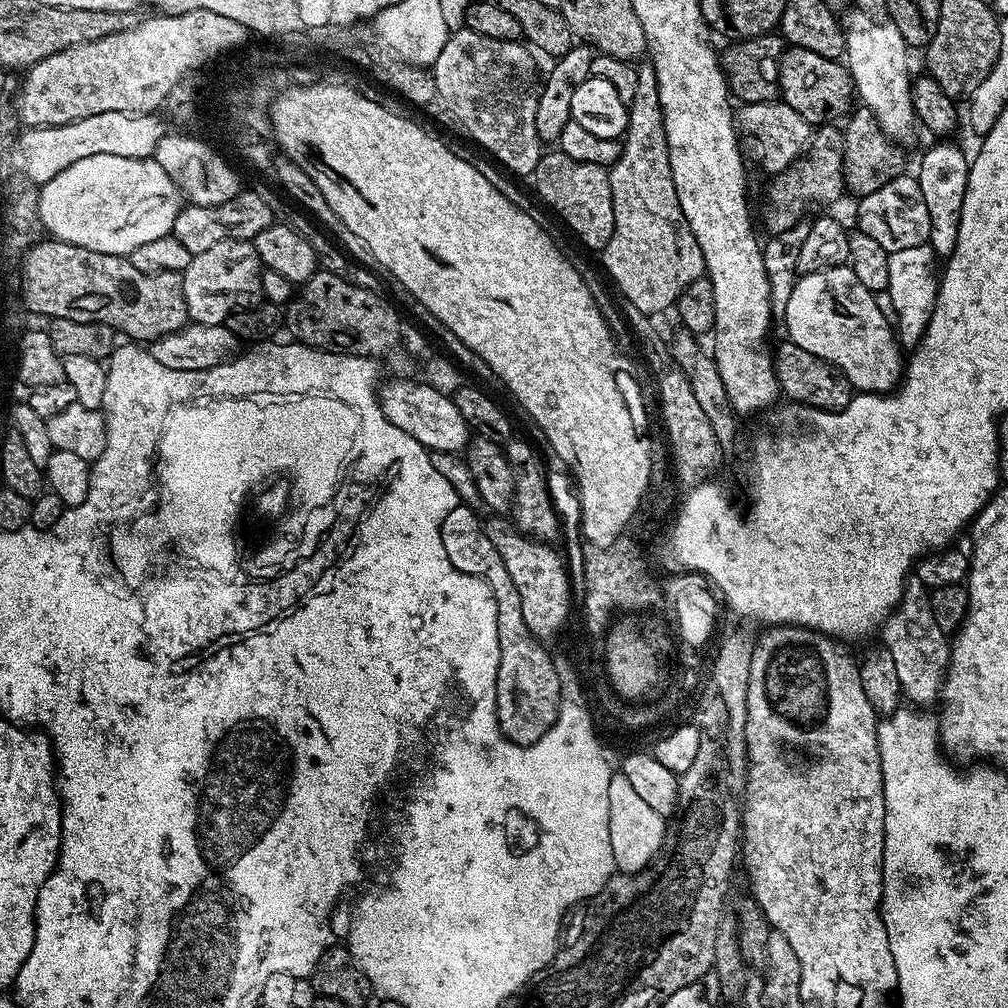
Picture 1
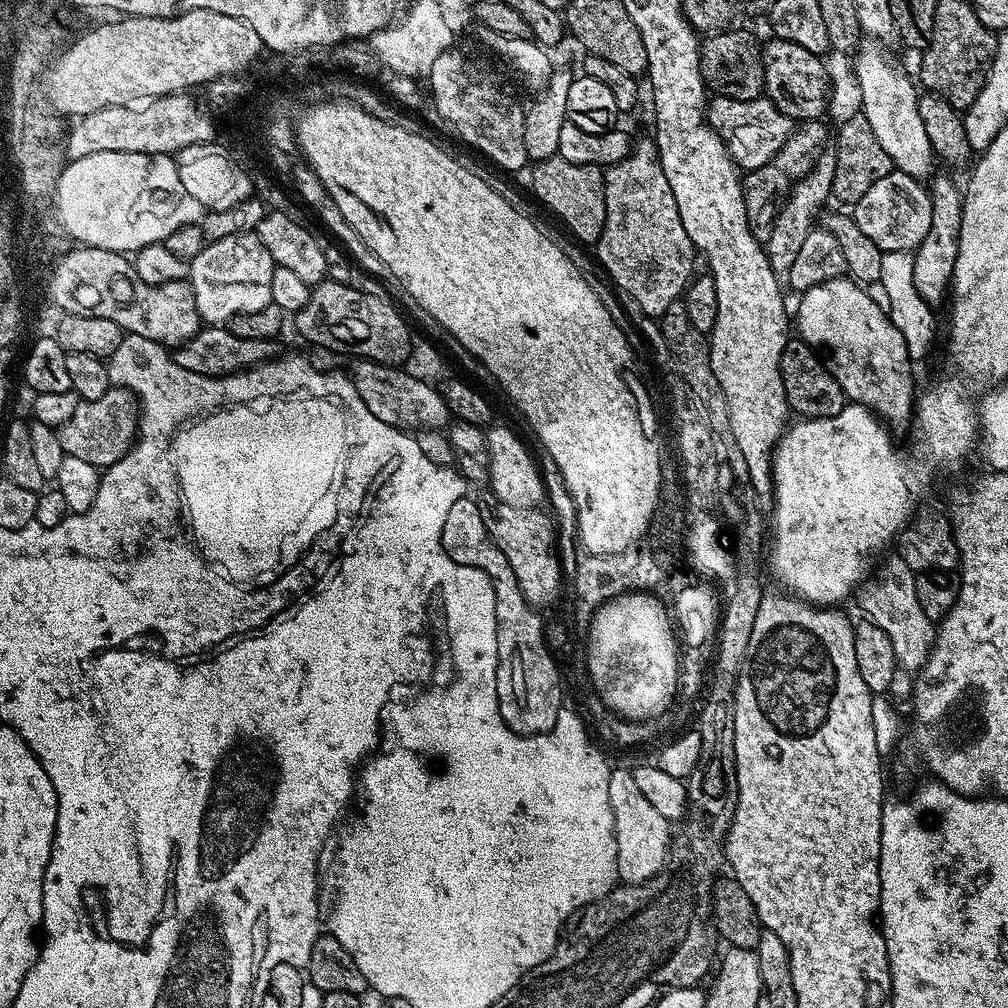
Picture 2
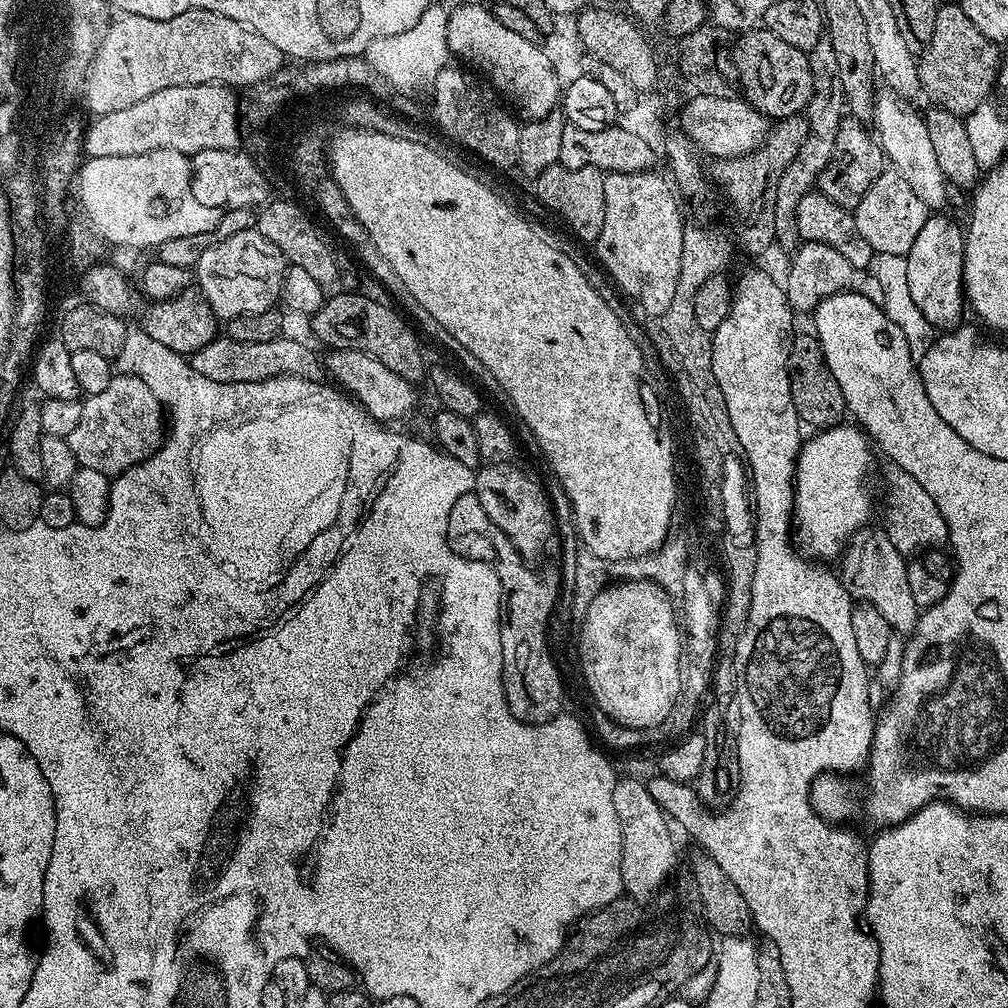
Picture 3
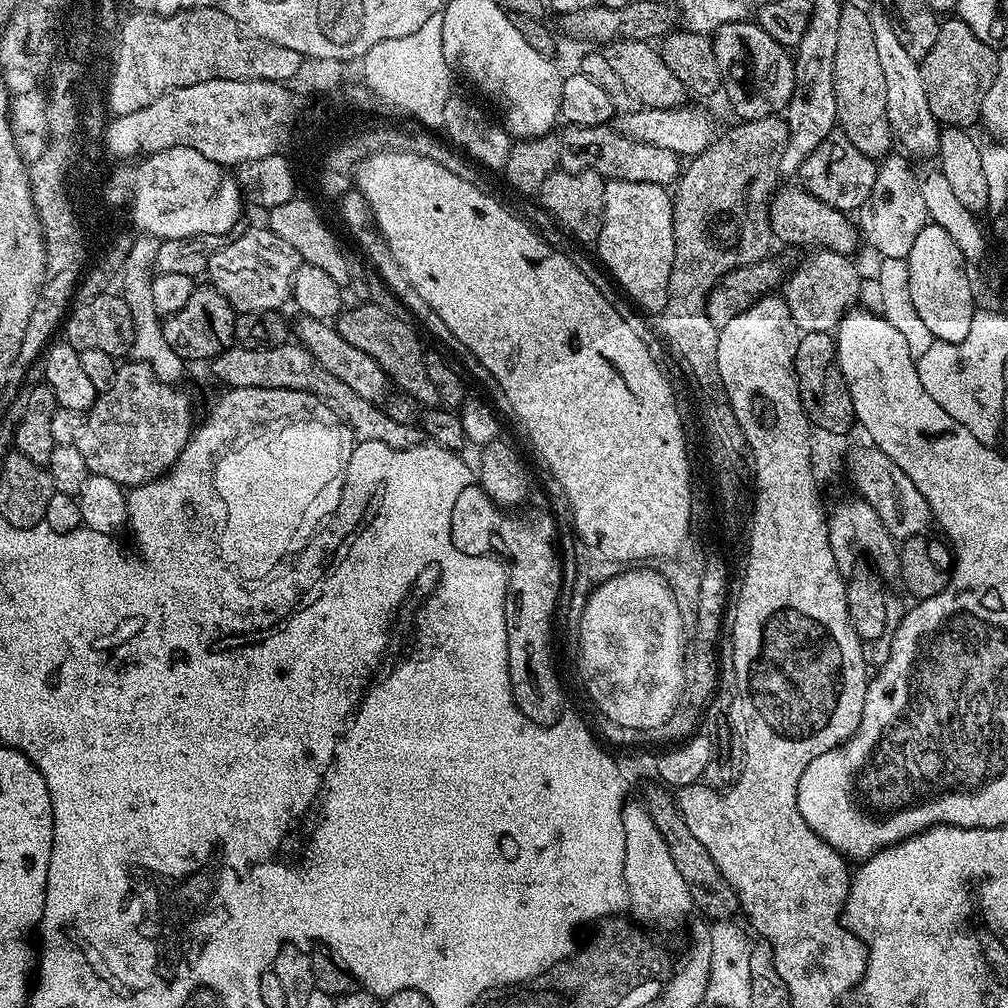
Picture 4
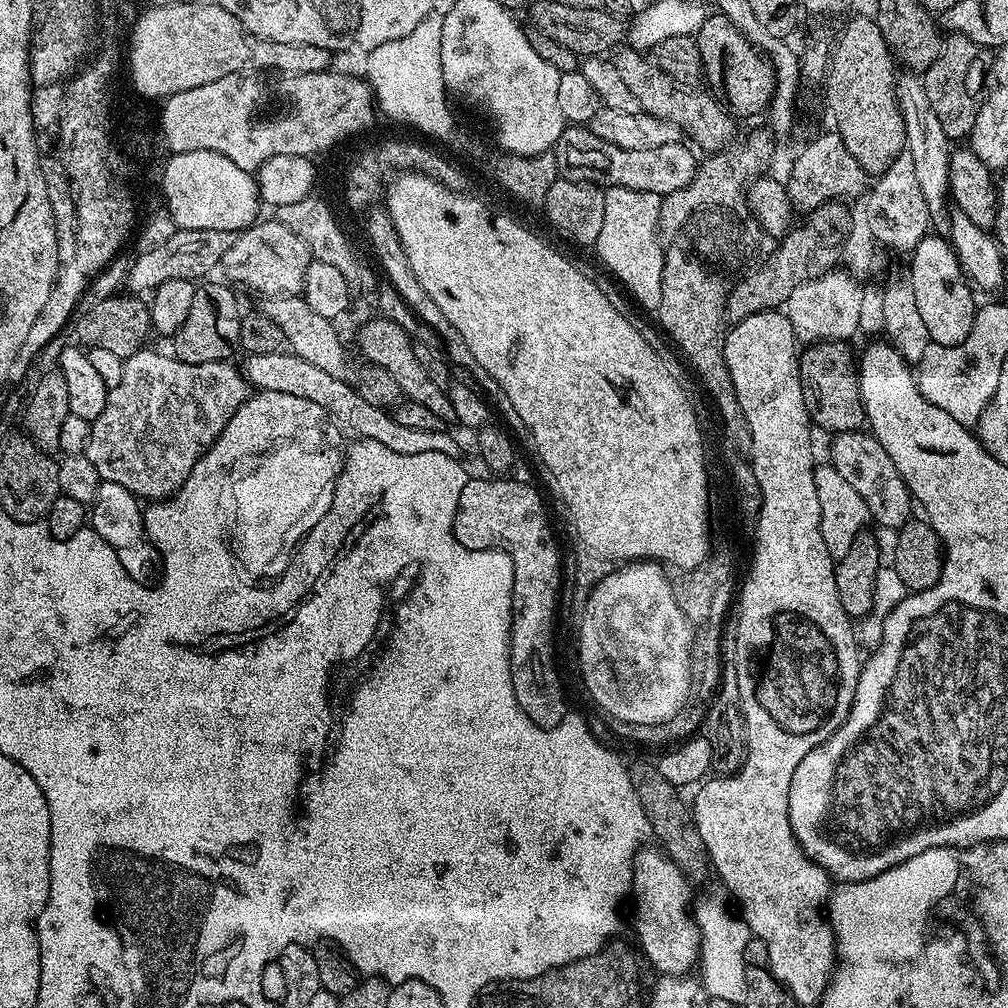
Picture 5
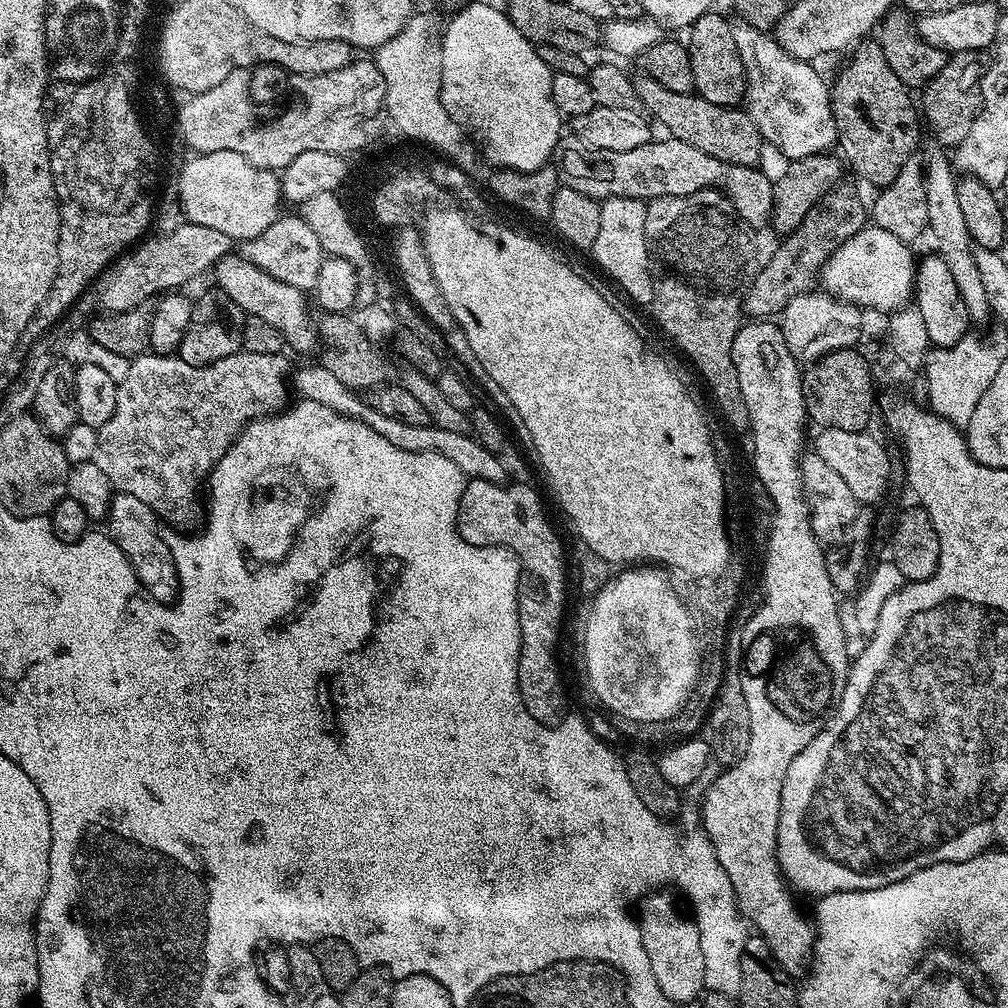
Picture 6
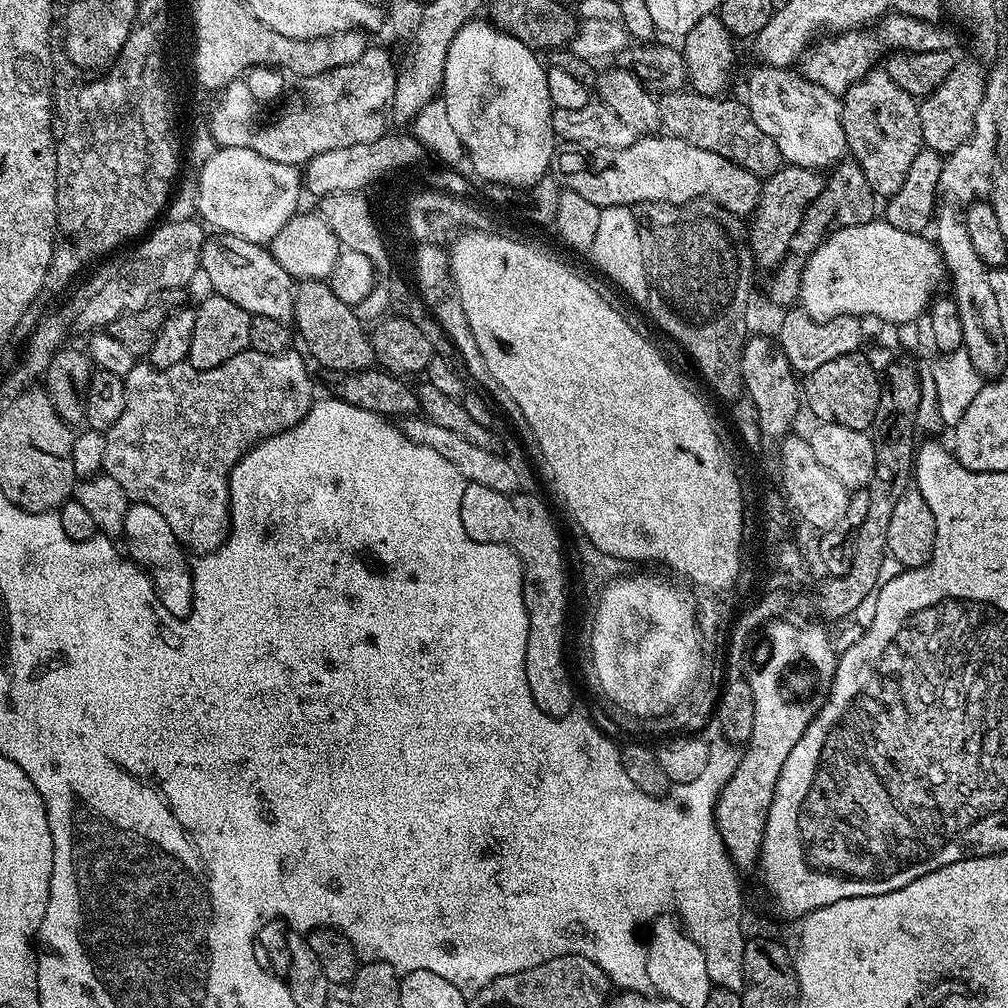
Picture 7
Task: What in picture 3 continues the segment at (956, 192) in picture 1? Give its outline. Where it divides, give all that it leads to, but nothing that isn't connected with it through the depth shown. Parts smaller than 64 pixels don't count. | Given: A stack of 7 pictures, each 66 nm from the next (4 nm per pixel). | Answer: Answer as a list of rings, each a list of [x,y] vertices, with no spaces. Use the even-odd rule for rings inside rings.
[[[932,214],[922,226],[922,231],[918,233],[918,238],[914,238],[914,246],[910,246],[908,251],[908,261],[906,262],[906,279],[910,282],[910,294],[914,297],[914,306],[918,306],[918,310],[922,310],[922,314],[926,318],[926,322],[930,322],[933,329],[936,330],[952,330],[961,323],[960,315],[966,312],[966,297],[964,294],[964,237],[965,233],[951,220],[950,217],[944,216],[948,214]]]

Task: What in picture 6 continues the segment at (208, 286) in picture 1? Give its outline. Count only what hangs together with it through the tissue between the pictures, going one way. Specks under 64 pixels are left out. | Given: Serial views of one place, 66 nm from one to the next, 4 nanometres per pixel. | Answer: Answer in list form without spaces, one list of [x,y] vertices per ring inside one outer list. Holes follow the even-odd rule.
[[[281,214],[276,221],[262,234],[258,234],[252,240],[245,240],[242,244],[242,255],[254,266],[258,266],[266,274],[286,282],[290,286],[301,290],[315,289],[318,282],[318,270],[322,270],[322,262],[326,259],[326,253],[318,242],[318,236],[298,214]]]

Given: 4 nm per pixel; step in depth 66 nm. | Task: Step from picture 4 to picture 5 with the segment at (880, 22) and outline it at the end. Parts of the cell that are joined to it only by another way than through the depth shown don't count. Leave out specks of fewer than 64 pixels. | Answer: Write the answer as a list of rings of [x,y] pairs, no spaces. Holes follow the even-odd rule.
[[[897,75],[896,97],[900,103],[900,113],[906,132],[904,147],[914,162],[914,175],[918,177],[918,187],[922,189],[922,198],[926,198],[928,215],[933,221],[947,221],[950,215],[950,197],[948,195],[950,141],[946,130],[942,130],[942,122],[938,122],[938,114],[934,114],[930,106],[930,98],[926,98],[924,81],[919,75]]]

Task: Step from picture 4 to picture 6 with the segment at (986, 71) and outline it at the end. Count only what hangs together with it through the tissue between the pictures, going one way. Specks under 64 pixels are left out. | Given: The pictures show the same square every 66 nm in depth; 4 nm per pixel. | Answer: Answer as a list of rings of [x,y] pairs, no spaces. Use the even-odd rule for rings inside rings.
[[[953,52],[940,73],[924,85],[922,116],[928,119],[928,128],[936,135],[937,145],[955,146],[962,142],[962,138],[966,138],[980,109],[980,79],[984,76],[985,67],[984,52]]]

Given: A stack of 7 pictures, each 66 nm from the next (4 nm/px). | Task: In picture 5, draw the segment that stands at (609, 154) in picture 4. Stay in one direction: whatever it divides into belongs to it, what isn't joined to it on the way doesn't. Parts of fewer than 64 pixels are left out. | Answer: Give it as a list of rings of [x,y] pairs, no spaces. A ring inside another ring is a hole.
[[[586,126],[565,127],[554,151],[556,171],[565,180],[594,184],[603,189],[629,188],[653,192],[661,198],[674,190],[682,190],[682,186],[692,181],[698,167],[697,153],[687,143],[667,144],[654,150],[622,150],[610,142],[602,142]]]

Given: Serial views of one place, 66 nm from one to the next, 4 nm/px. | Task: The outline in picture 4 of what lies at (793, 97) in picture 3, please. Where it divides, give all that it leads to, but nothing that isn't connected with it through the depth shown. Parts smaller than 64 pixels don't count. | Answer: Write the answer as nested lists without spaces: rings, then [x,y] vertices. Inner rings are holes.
[[[747,19],[735,20],[711,33],[714,58],[720,71],[723,95],[728,95],[728,100],[732,103],[733,110],[740,115],[737,117],[741,121],[757,120],[783,113],[792,98],[792,93],[796,91],[796,61],[793,53],[774,38],[770,38],[770,34],[762,30],[759,22],[748,23]]]

